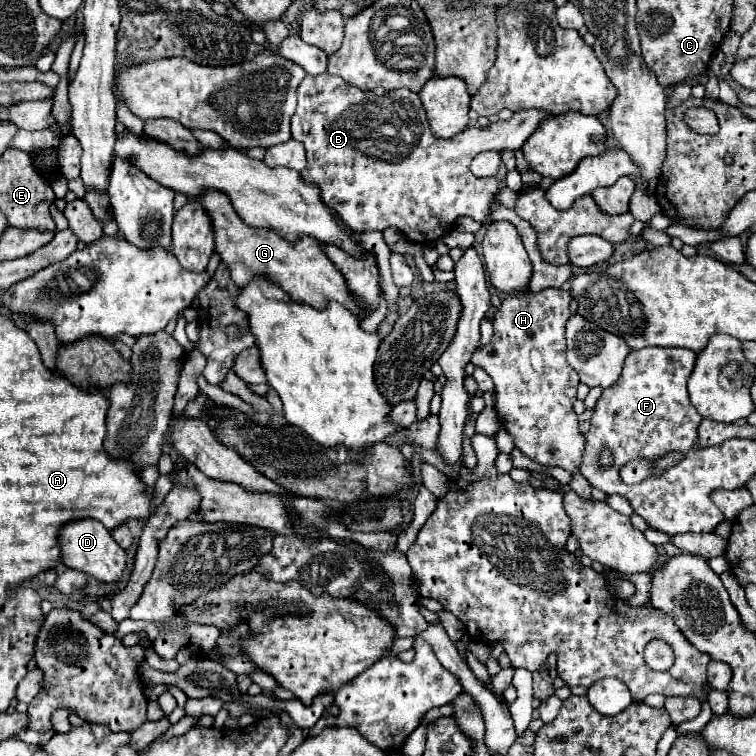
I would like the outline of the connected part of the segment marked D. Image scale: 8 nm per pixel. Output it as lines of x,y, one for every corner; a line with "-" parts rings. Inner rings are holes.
71,522
71,526
63,528
63,564
71,570
81,570
101,582
115,584
127,566
127,552
99,522

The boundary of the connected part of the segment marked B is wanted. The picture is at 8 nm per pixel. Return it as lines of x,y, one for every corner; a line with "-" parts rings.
319,74
319,76
305,76
303,82
299,84
297,88
297,110
291,118
291,136
295,140
299,140
303,146
305,146
305,152
307,152
307,166
305,170
301,172
303,174
303,180
305,182
315,182
319,184
319,188
323,190
323,202
327,202
327,206
331,206
341,218
343,222
353,230
353,232
371,232
371,230
385,230
389,226
397,228
403,236
407,236
409,240
417,242
417,244
431,244
435,242
437,238
441,238
443,234
449,232
449,228
453,226
453,222
459,218
459,216
471,216
473,220
477,222
483,222
487,212
489,212
489,202
491,202
491,196
497,192
497,180
495,178
477,178
471,174
469,170
469,164
471,160
483,152
483,150
503,150
503,148
511,148
511,150
517,150
523,146
523,142
537,130
537,126
549,118
555,118
557,114
553,112
547,112
547,110
517,110
513,112
513,118
509,120
495,120
491,122
487,128
481,128
481,126
469,126
467,130
463,130
463,134
457,134
455,138
451,140
441,140
441,138
435,138
429,130
429,122
427,122
427,116
425,116
425,110
423,110
423,104
421,104
421,98
407,90
407,88
401,88
401,90
383,90
383,88
373,88
373,90
359,90
351,84
345,84
339,76
333,76
333,74

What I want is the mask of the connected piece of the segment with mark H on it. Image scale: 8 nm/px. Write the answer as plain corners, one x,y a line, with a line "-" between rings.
559,288
541,290
537,294
509,294
501,308
497,310
493,322
493,338
491,342
473,352
471,364
481,366
495,384
495,412
499,416
501,426
513,436
515,446
533,462
547,468
563,468
571,474
581,470
581,460
587,448
587,438
579,430
579,418
573,410
573,402
577,400
577,384
579,378
575,370
567,364
565,358
565,322
571,316
569,310
569,292

